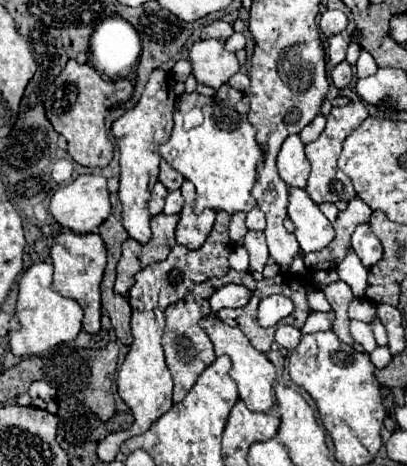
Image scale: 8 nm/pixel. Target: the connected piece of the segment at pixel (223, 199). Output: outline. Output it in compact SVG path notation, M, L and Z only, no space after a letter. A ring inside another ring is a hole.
M223 85L217 89L213 97L203 97L199 93L185 93L175 103L175 127L165 145L159 147L161 157L167 163L173 163L185 179L189 179L197 189L195 213L199 215L203 209L223 209L227 213L249 211L255 207L255 199L251 197L251 189L257 177L257 163L263 159L263 151L255 139L255 127L247 121L249 113L249 97L231 85ZM191 107L199 107L205 115L201 127L191 131L183 131L183 113Z

